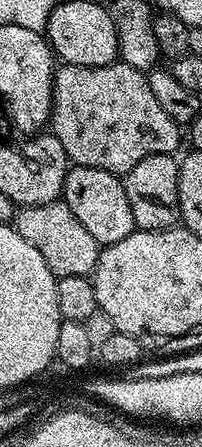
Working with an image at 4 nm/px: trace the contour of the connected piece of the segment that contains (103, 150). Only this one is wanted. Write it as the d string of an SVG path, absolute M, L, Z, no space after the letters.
M122 60L102 67L82 67L61 64L52 77L52 115L50 132L62 143L72 165L98 167L117 175L129 173L135 165L142 163L146 155L175 154L180 145L181 126L176 124L154 99L150 91L145 70L130 67Z

